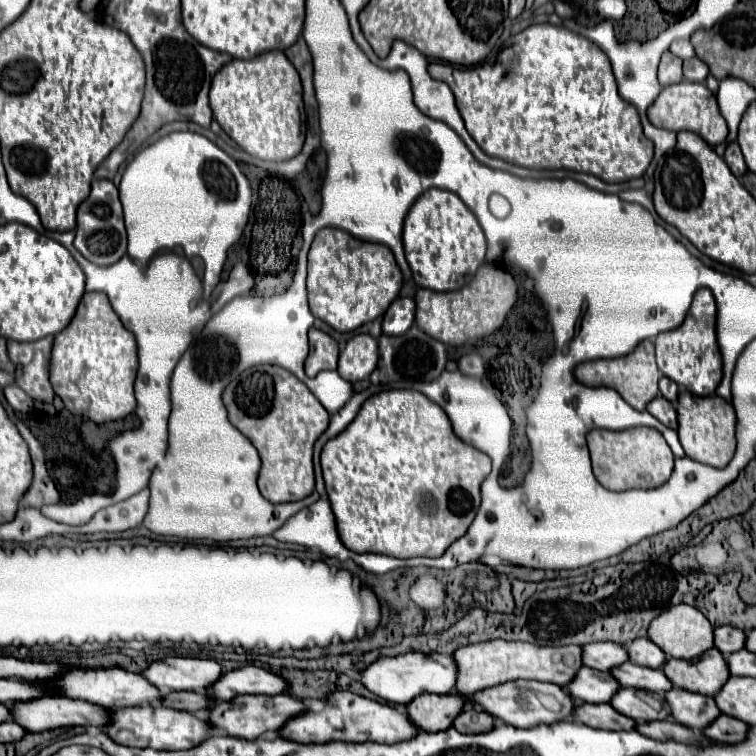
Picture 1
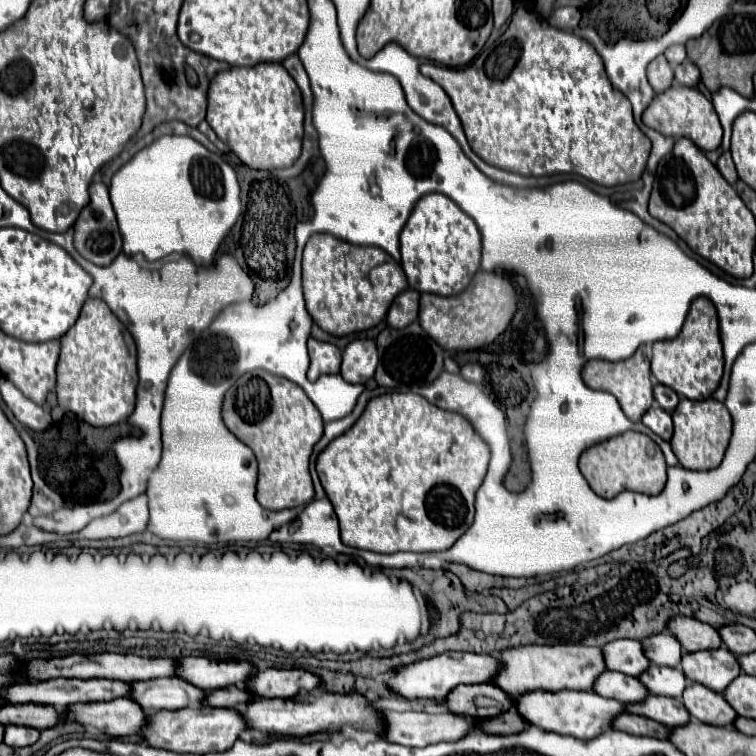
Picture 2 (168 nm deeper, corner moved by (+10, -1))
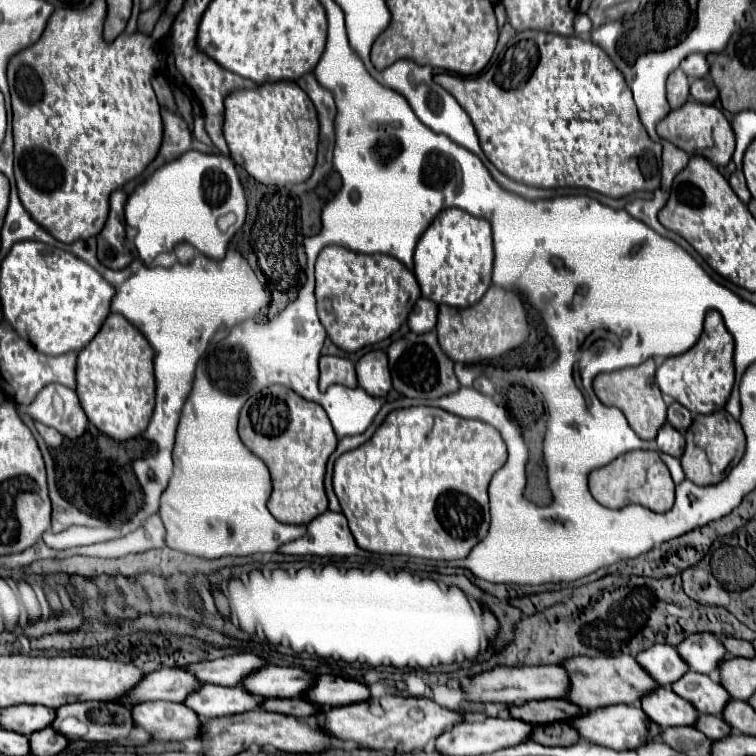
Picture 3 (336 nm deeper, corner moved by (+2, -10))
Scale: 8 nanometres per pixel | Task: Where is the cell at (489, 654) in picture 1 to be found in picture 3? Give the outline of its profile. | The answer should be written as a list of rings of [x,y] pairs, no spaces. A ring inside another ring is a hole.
[[[620,655],[620,657],[604,657],[604,659],[584,659],[576,657],[568,663],[560,663],[562,667],[568,667],[572,671],[572,691],[568,691],[568,701],[576,703],[578,707],[584,707],[584,711],[592,711],[606,705],[616,703],[636,703],[642,695],[650,693],[658,685],[650,679],[650,675],[636,663],[632,655]]]

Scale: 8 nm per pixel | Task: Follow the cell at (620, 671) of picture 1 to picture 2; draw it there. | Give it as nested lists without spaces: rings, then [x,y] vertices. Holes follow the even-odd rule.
[[[652,666],[648,674],[640,676],[640,680],[648,682],[648,690],[652,690],[652,694],[670,696],[678,700],[682,698],[682,692],[690,684],[680,668],[670,668],[670,666]]]

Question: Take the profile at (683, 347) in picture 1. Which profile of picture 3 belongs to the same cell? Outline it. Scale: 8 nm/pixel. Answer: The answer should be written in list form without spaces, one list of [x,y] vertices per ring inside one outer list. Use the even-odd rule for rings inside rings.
[[[708,311],[698,343],[678,357],[668,357],[656,371],[656,383],[662,393],[670,395],[692,413],[714,413],[726,405],[734,385],[732,355],[734,339],[722,321],[722,315],[718,311]]]

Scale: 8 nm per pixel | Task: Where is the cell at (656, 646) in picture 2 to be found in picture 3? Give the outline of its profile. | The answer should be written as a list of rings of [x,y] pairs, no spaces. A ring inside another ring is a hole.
[[[712,633],[688,635],[688,639],[684,639],[684,643],[680,643],[680,645],[676,645],[676,649],[680,651],[680,657],[696,673],[714,671],[718,667],[718,663],[726,657],[720,637],[716,637]]]

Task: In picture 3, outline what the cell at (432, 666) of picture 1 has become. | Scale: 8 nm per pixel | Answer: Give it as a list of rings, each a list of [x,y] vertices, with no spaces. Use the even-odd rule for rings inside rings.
[[[558,665],[538,667],[494,667],[470,677],[468,685],[460,685],[466,701],[482,703],[526,703],[532,699],[562,699],[568,691],[568,673]]]

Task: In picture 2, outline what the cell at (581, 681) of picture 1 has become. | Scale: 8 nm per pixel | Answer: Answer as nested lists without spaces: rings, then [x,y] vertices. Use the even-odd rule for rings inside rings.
[[[610,672],[600,676],[596,682],[596,690],[604,698],[614,698],[624,704],[638,704],[650,696],[650,690],[634,676],[626,676],[622,672]]]

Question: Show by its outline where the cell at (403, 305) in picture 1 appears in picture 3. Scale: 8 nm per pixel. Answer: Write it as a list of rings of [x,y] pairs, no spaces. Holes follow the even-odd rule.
[[[420,297],[408,315],[408,327],[412,331],[432,331],[436,325],[436,315],[438,315],[438,305],[434,303],[432,311],[432,301]]]

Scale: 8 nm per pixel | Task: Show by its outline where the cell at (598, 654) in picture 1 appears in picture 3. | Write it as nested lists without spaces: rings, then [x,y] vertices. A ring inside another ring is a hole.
[[[654,645],[648,651],[642,651],[636,655],[636,661],[644,665],[644,671],[660,683],[660,687],[670,687],[674,681],[678,681],[688,669],[688,665],[678,657],[676,647],[672,645]]]

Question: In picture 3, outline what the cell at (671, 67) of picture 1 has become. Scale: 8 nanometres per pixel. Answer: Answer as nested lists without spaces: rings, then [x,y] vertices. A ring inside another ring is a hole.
[[[676,69],[668,75],[668,83],[666,83],[666,95],[668,95],[668,103],[672,109],[678,109],[690,95],[688,91],[690,81],[688,77],[682,73],[682,69]]]

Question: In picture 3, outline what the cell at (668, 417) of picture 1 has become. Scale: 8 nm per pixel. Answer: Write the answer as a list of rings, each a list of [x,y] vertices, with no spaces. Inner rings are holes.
[[[664,423],[658,431],[658,437],[656,437],[656,443],[658,443],[658,449],[662,453],[668,453],[668,455],[674,455],[674,457],[682,457],[682,451],[684,451],[684,435],[674,429],[670,423]]]

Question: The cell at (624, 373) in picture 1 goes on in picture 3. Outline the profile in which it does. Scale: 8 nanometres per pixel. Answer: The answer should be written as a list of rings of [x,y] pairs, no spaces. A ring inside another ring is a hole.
[[[648,359],[646,363],[642,363],[638,367],[620,369],[620,371],[612,371],[612,373],[600,373],[594,379],[594,393],[598,395],[598,399],[604,405],[618,407],[626,415],[630,427],[636,431],[636,435],[640,439],[654,439],[658,429],[666,421],[666,403],[662,399],[662,391],[656,385],[654,373],[656,373],[654,359]]]

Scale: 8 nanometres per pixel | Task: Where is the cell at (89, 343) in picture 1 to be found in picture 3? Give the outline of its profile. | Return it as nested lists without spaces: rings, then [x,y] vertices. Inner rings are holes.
[[[110,313],[106,321],[102,323],[96,337],[78,353],[76,363],[76,393],[80,399],[80,405],[84,413],[88,415],[88,421],[102,433],[106,433],[112,439],[126,441],[130,437],[140,435],[152,415],[154,409],[154,369],[152,369],[152,357],[154,351],[144,339],[144,335],[128,323],[122,315]]]

